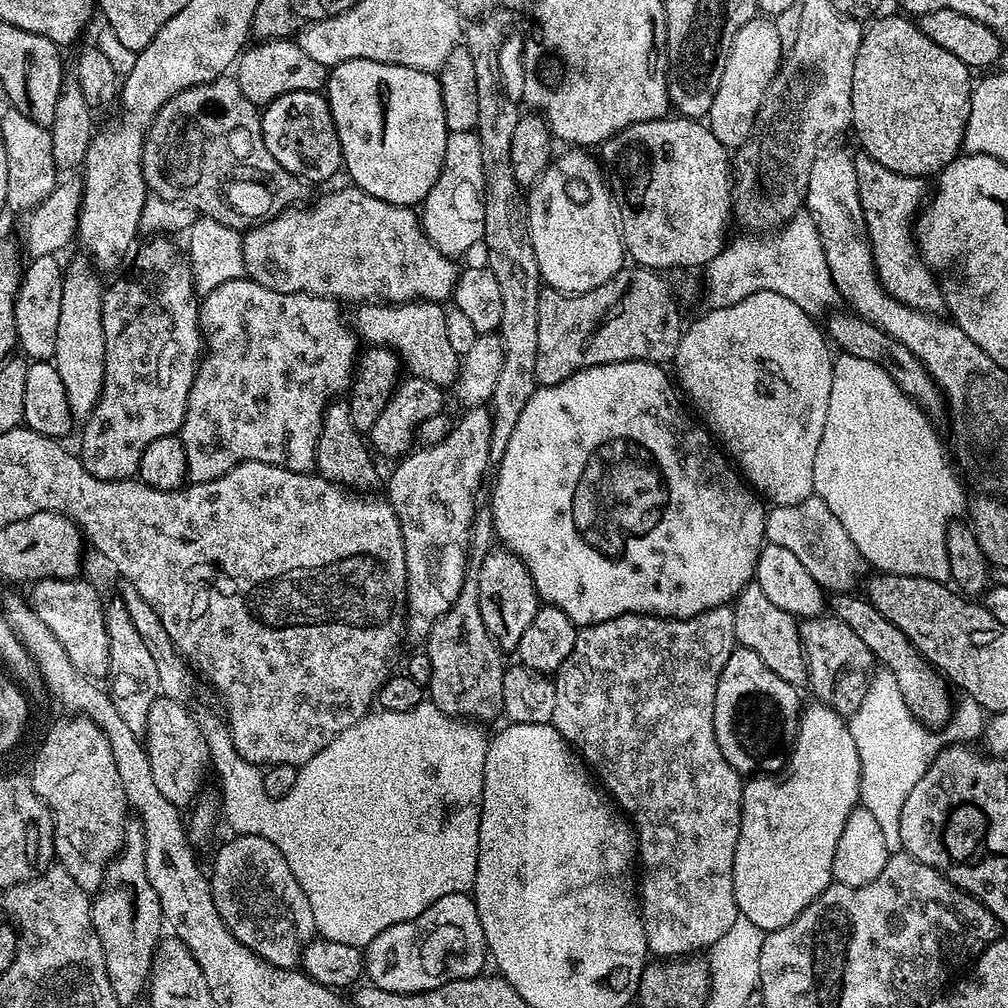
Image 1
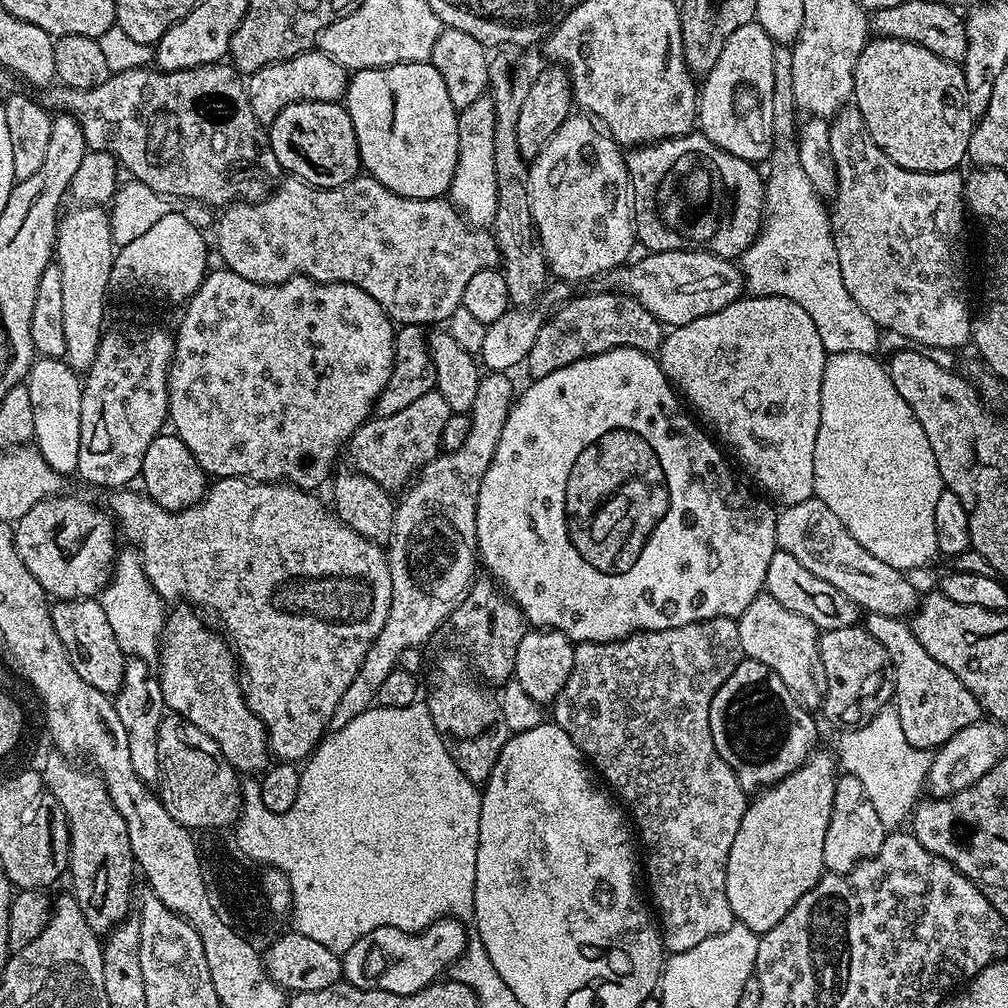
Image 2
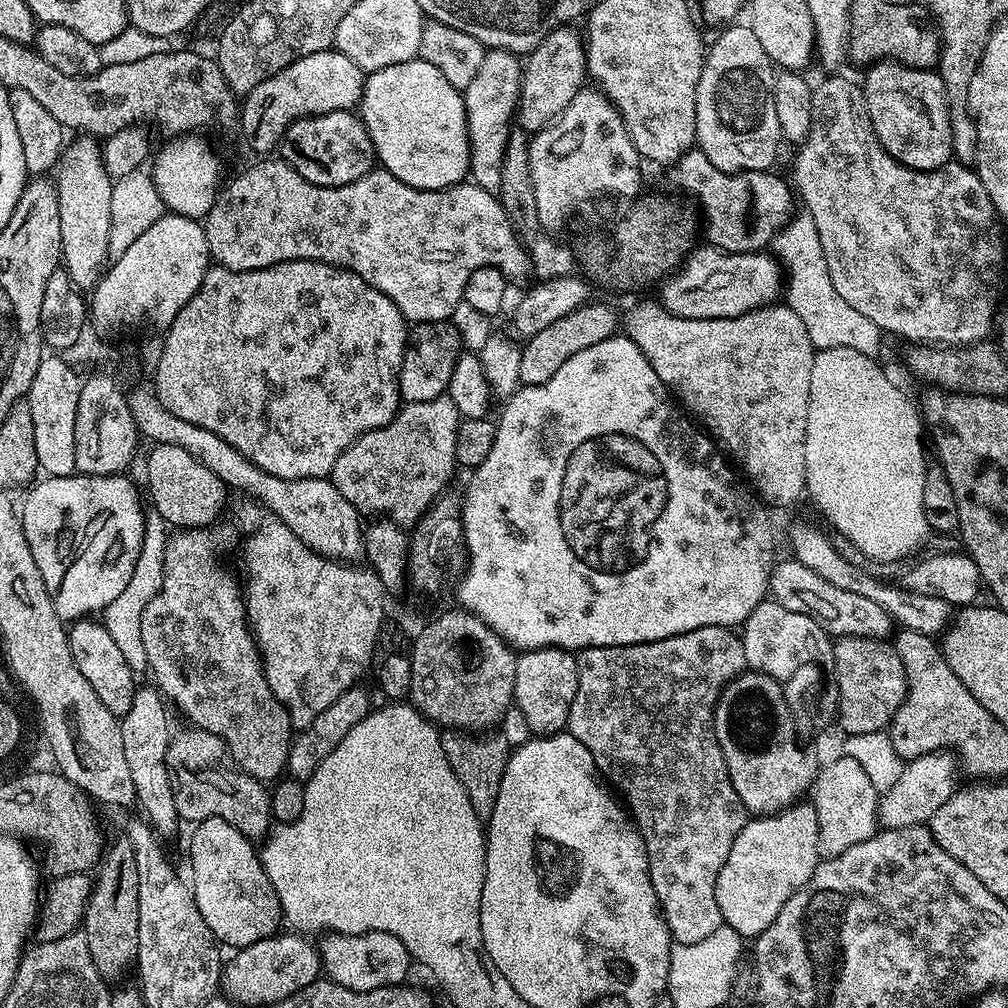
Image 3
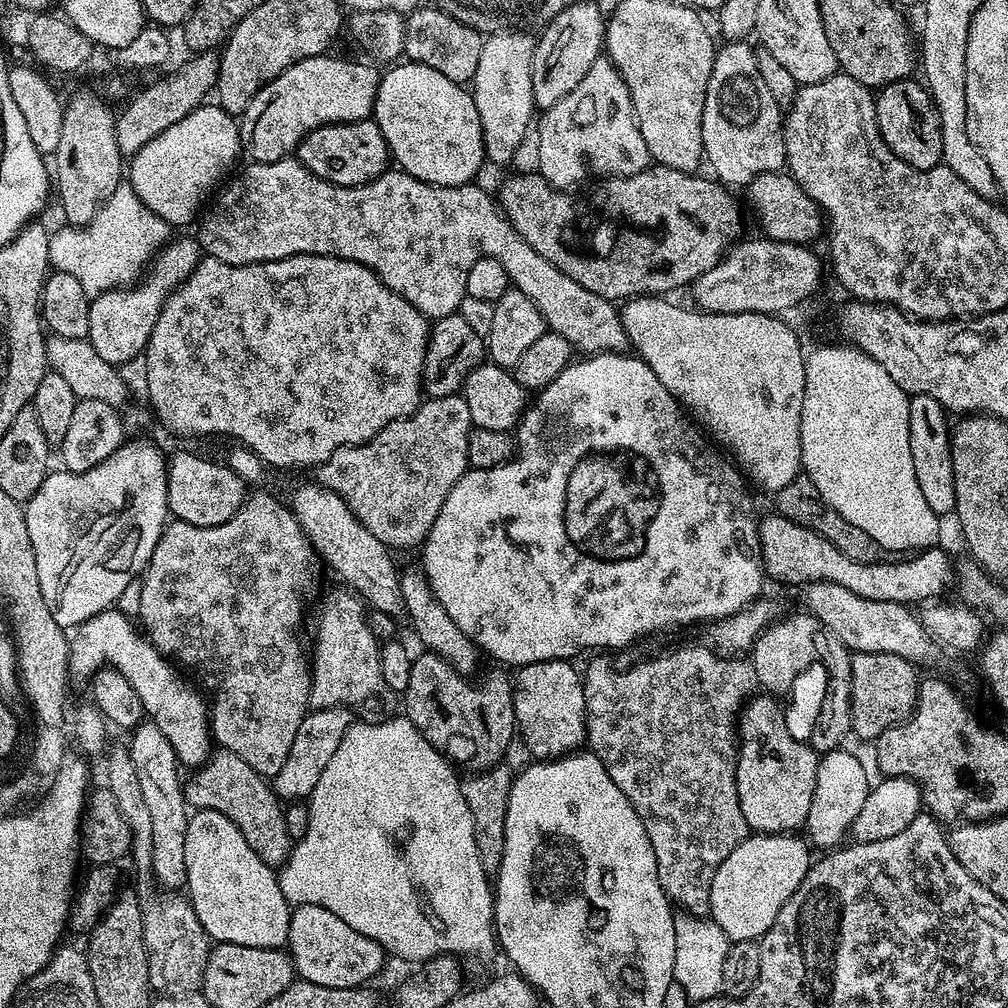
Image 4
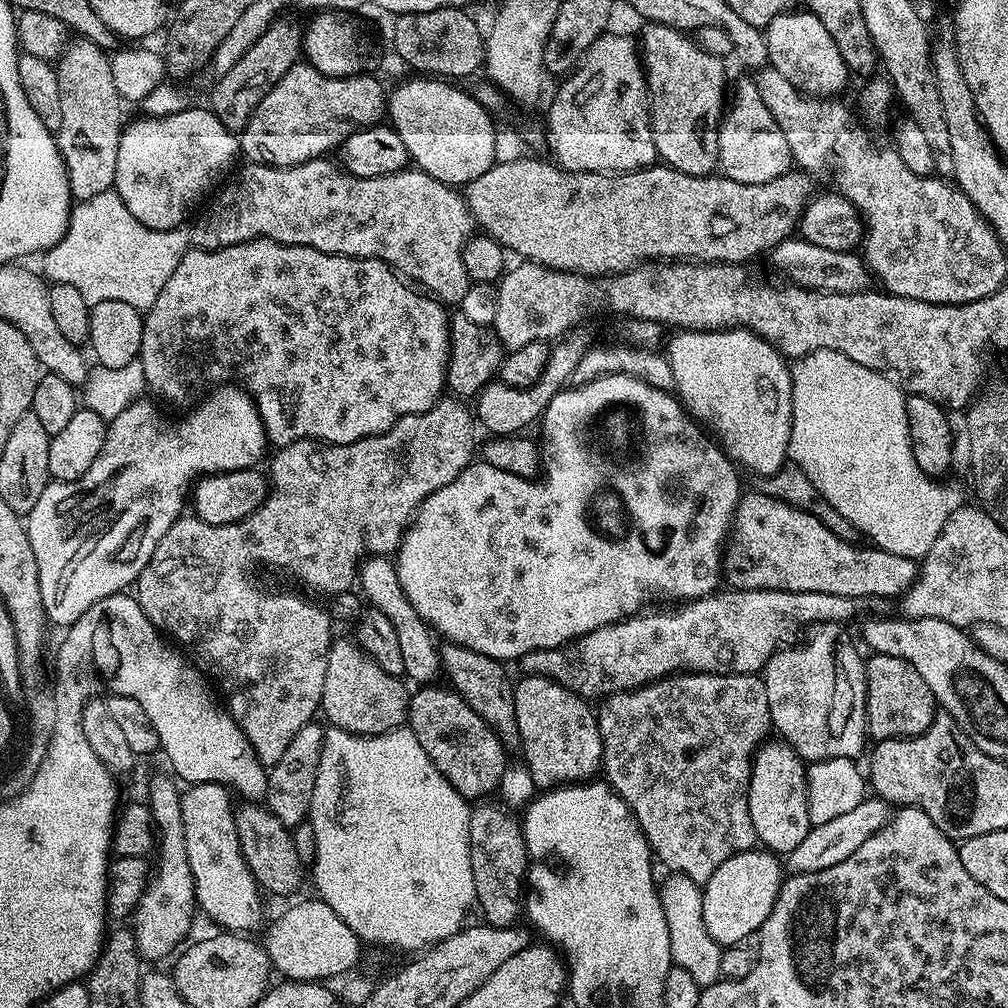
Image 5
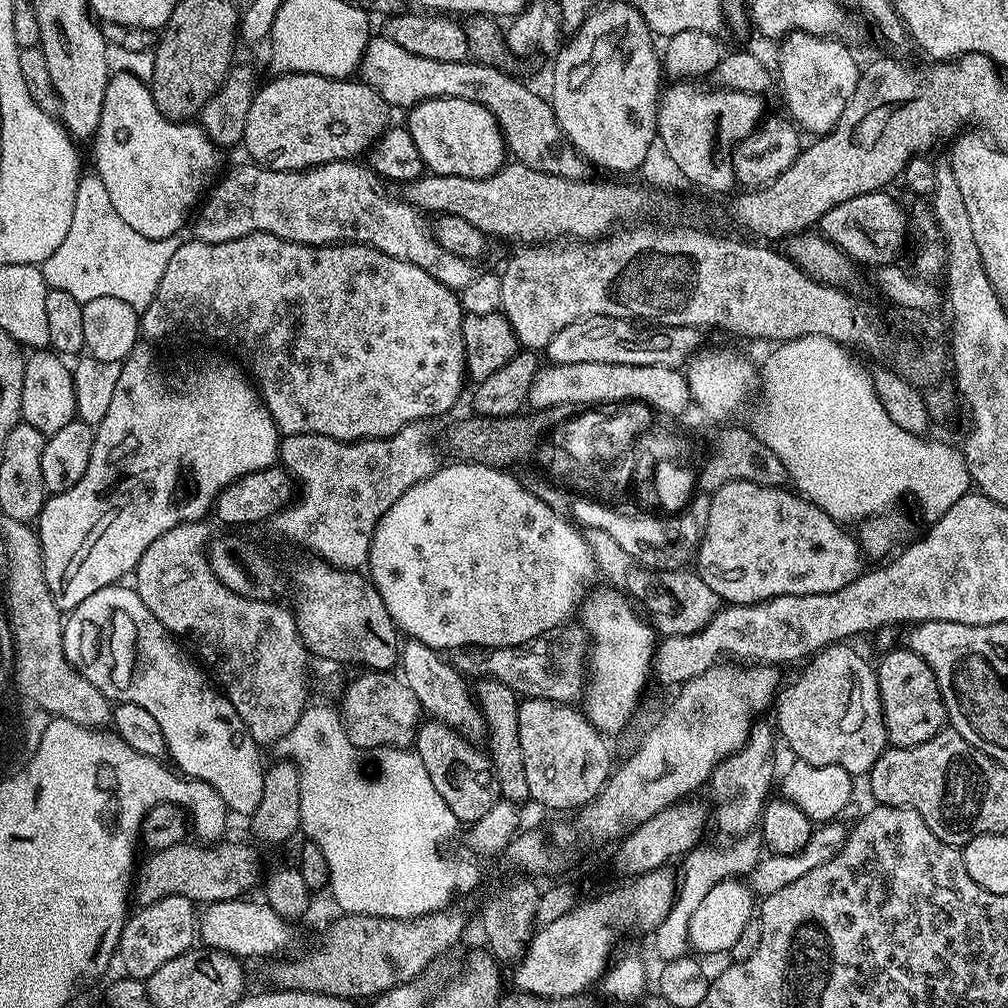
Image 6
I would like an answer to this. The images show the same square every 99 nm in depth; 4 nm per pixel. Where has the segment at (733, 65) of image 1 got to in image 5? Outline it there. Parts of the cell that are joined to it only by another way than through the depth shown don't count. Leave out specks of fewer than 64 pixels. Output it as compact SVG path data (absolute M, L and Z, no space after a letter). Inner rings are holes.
M751 79L740 80L733 92L731 89L726 115L720 121L718 158L719 171L734 182L743 184L770 182L793 167L790 146L786 146L786 138L782 130L778 130L778 122L774 122L770 110L766 110L766 102L762 102Z

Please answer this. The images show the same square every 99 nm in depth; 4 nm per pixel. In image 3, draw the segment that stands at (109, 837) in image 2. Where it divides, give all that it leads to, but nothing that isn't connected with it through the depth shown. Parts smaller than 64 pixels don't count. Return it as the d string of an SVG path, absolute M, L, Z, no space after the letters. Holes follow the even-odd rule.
M126 838L103 849L84 911L82 934L90 946L94 966L105 981L118 979L124 967L135 961L138 950L138 862L134 862L134 846L130 846Z

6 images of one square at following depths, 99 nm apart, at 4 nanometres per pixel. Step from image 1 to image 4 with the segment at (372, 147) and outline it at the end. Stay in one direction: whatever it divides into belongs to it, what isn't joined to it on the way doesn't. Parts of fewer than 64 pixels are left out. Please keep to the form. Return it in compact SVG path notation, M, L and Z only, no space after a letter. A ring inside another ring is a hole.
M400 62L389 68L380 78L374 119L386 138L391 159L400 163L399 171L438 186L473 183L486 157L482 122L471 91L425 64Z

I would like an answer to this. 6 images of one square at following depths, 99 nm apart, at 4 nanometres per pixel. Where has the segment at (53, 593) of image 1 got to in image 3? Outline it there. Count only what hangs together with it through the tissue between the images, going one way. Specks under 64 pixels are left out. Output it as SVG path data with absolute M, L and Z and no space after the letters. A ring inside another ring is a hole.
M81 618L68 628L68 645L72 648L72 657L84 670L86 682L90 682L94 694L102 698L102 706L106 706L106 710L117 718L124 716L126 710L130 710L130 702L134 702L138 681L132 673L133 661L118 650L114 638L110 638L110 630L106 630L99 619Z

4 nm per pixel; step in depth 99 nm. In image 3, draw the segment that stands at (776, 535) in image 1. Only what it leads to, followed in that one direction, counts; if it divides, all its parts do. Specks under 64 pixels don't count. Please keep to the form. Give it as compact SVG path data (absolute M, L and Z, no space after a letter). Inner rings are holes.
M808 520L794 525L788 532L788 540L792 543L791 555L798 562L802 562L802 566L810 566L814 574L826 578L826 582L842 590L854 590L854 594L862 594L862 598L870 598L871 601L878 602L878 606L882 606L882 610L886 610L886 614L890 614L890 618L900 628L918 630L918 634L936 638L943 633L953 619L953 605L946 603L942 598L911 592L909 588L899 583L876 579L867 570L851 565L842 555L841 549L838 546L836 549L835 542L818 525L811 524Z

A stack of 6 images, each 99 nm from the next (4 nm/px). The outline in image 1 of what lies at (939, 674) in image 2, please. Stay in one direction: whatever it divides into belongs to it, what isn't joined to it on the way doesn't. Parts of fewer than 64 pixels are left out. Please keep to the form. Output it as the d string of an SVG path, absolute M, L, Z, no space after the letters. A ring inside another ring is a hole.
M833 595L830 600L831 615L844 620L846 626L850 626L850 630L854 630L854 634L858 634L858 638L862 638L862 642L866 642L873 657L879 663L880 660L884 663L881 665L896 679L898 690L901 691L902 698L915 719L927 726L948 724L954 707L953 698L951 700L948 697L949 685L941 679L936 669L917 652L915 646L910 642L910 638L906 638L906 634L902 634L902 630L898 630L898 626L894 626L894 622L882 618L882 614L878 610L874 610L874 606L863 595L856 595Z

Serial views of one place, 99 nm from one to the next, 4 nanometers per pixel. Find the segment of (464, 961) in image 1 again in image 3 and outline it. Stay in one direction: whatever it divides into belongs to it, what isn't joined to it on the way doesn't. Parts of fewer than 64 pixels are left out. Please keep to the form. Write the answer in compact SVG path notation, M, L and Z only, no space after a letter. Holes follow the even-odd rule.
M359 932L353 936L328 934L325 937L325 940L321 944L318 944L320 962L327 979L334 981L335 984L341 984L350 990L365 992L366 990L374 990L375 988L400 986L407 981L404 979L408 976L410 957L406 946L402 946L402 942L394 934L390 934L389 932Z

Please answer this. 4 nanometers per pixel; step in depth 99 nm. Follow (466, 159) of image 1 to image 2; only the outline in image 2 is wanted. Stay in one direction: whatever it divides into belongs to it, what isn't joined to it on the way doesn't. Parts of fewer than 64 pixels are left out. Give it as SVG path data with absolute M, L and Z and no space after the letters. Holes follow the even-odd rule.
M491 95L479 96L458 115L458 166L450 189L450 199L465 221L476 226L491 225L498 206L498 178L494 175L494 122L496 111Z

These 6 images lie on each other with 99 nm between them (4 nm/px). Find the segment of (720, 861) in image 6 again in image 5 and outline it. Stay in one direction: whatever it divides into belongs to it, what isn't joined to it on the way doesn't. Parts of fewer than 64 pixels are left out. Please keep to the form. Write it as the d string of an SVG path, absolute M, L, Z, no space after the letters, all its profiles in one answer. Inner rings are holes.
M681 872L665 875L663 884L659 885L662 914L666 916L666 930L669 931L670 954L675 967L686 970L694 982L701 986L716 983L721 979L720 953L722 946L710 938L704 922L704 893L701 885L695 884Z

